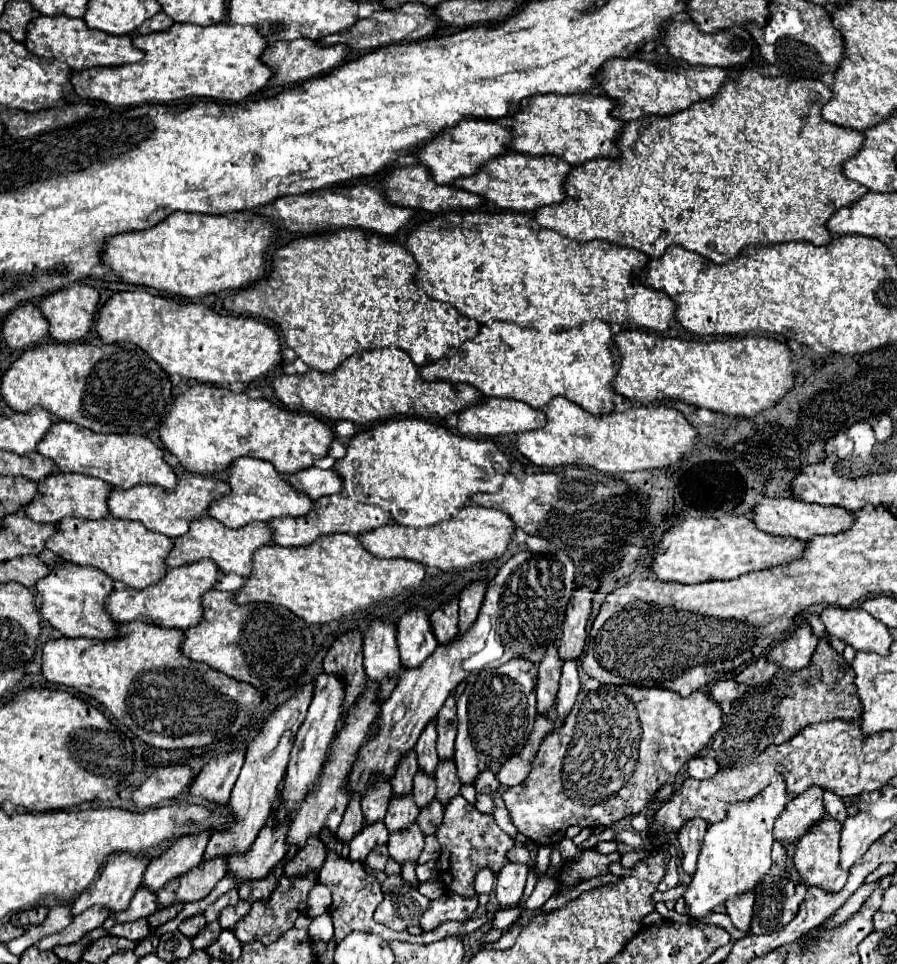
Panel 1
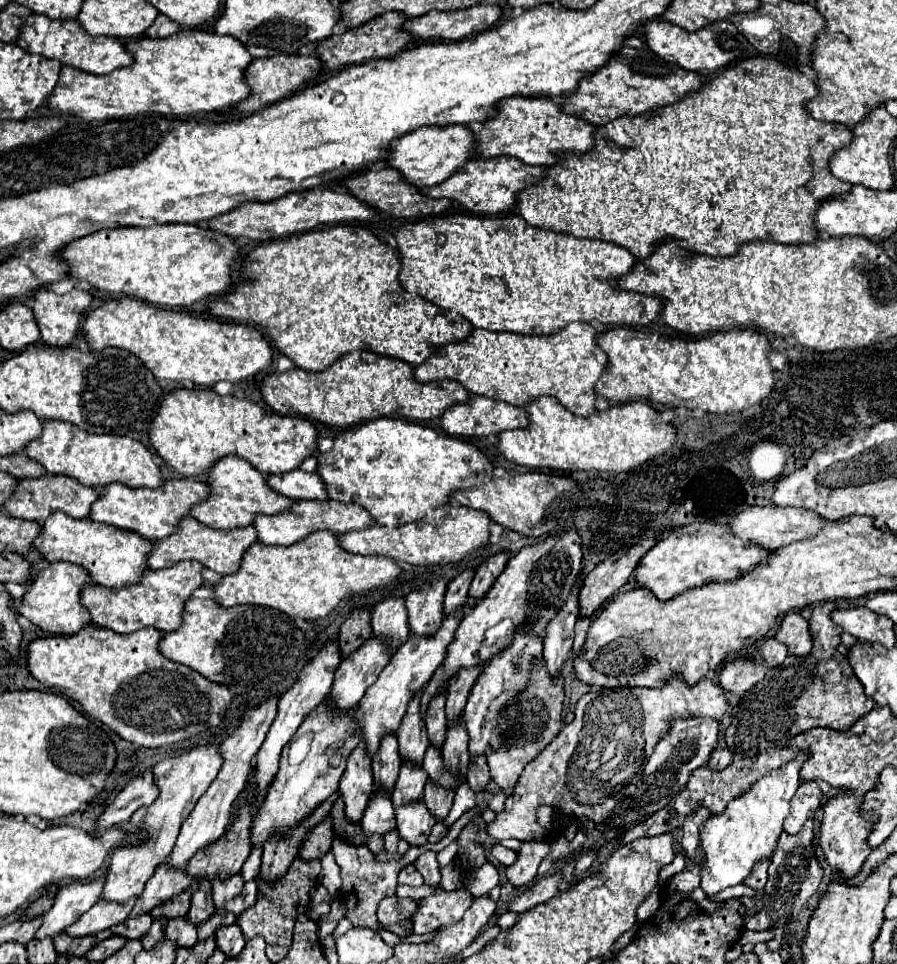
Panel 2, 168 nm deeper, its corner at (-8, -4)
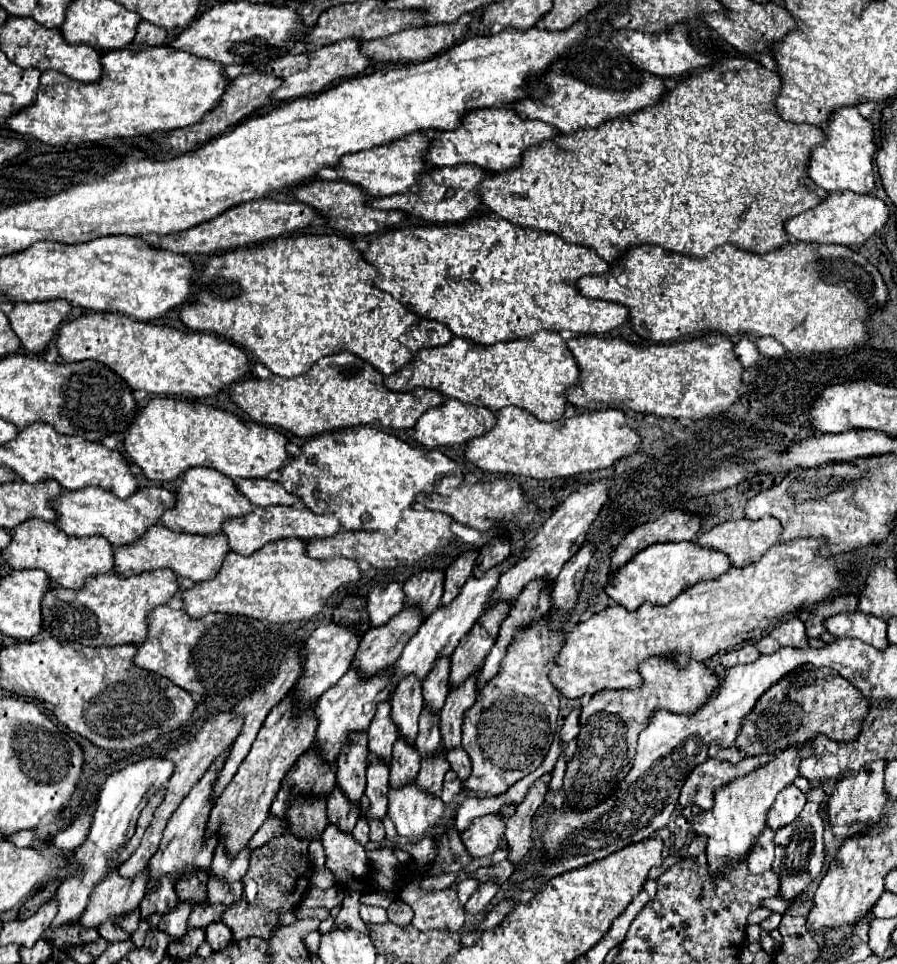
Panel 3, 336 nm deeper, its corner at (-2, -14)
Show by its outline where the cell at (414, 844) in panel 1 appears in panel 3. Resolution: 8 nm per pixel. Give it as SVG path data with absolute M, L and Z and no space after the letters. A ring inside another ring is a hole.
M415 783L403 787L403 789L389 789L389 809L387 809L389 819L395 823L397 833L401 837L407 837L409 841L419 841L427 833L435 833L439 836L445 832L445 803L441 799L435 799L421 791Z

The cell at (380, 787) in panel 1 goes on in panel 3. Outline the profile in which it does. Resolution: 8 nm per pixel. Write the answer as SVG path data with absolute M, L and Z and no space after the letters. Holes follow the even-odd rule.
M387 701L377 705L377 715L373 717L367 735L369 735L369 757L389 763L393 743L397 741L399 735L397 735L397 727L393 727Z

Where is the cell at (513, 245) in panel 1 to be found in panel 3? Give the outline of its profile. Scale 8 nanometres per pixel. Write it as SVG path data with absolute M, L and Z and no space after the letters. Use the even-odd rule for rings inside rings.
M485 213L485 215L479 215L479 217L471 217L471 219L461 221L461 223L427 223L427 225L411 225L411 227L391 229L387 233L377 235L371 241L369 249L363 253L363 257L379 269L375 287L379 287L381 291L385 291L385 293L393 295L395 299L399 299L415 315L445 323L453 331L455 337L465 337L465 339L471 339L473 343L479 343L479 345L493 345L493 343L499 343L499 341L513 341L513 339L529 339L541 329L551 329L551 331L569 329L573 333L583 333L583 335L603 335L603 333L609 333L609 331L613 331L613 329L617 329L617 327L621 327L623 323L629 321L629 309L625 305L609 303L609 301L593 301L593 299L587 299L587 297L579 295L577 281L581 277L585 277L585 275L603 275L605 271L611 269L611 265L605 259L601 259L593 249L565 243L563 239L557 239L557 235L553 235L553 233L517 227L517 225L501 219L495 213Z

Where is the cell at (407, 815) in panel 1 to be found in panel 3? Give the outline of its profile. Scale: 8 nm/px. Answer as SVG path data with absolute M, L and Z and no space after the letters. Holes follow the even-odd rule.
M397 739L393 745L393 759L391 759L391 773L389 773L389 785L391 787L405 787L415 781L419 771L419 753L415 747L405 743L405 739Z

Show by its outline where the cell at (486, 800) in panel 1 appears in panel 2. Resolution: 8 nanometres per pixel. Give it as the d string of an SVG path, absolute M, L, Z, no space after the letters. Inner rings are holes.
M473 808L468 812L464 813L448 830L447 835L435 843L427 843L423 846L410 846L407 853L399 859L399 861L393 861L393 859L379 859L375 853L371 853L367 849L367 845L351 845L349 841L345 841L343 837L335 837L333 839L333 855L335 855L335 861L341 869L341 881L343 881L343 887L341 887L341 895L345 895L345 903L347 903L347 919L353 923L353 927L369 927L369 929L379 929L383 941L391 947L395 947L397 943L415 943L419 944L422 942L431 941L435 937L436 931L431 933L417 935L413 933L408 937L399 937L399 935L393 935L385 929L379 927L379 921L375 917L375 911L377 911L377 905L381 899L389 897L389 895L395 895L395 887L397 887L397 875L403 867L412 864L419 855L424 852L431 850L436 853L443 850L447 845L455 841L462 830L468 822L473 820L473 817L479 816L480 810Z

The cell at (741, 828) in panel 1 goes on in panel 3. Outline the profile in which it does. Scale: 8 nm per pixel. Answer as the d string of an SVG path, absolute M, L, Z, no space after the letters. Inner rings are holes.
M792 746L785 748L777 755L775 761L771 761L765 767L755 769L753 773L731 781L729 785L721 787L715 793L715 807L711 811L703 811L693 819L693 829L697 835L707 837L707 859L711 867L711 875L719 877L727 871L727 863L733 863L735 859L745 859L749 851L757 845L757 839L761 831L767 827L765 819L769 813L769 807L773 805L773 799L781 789L793 783L793 779L799 775L798 752L802 747Z

